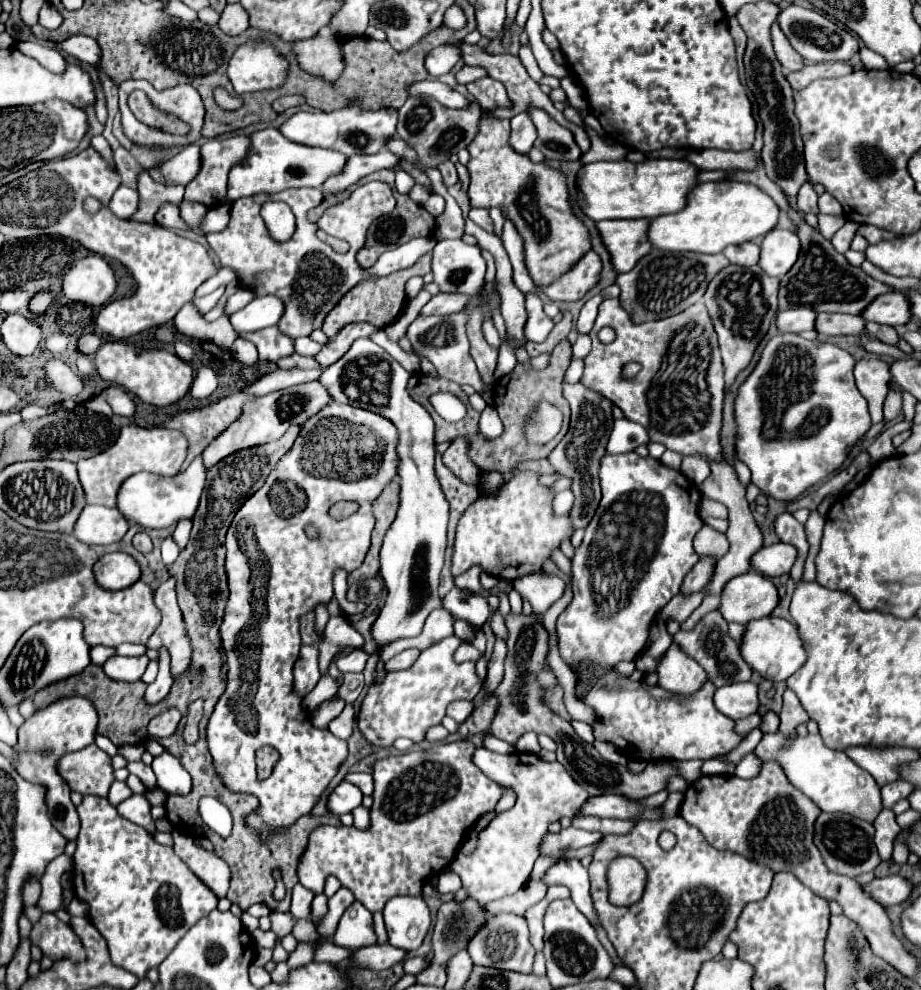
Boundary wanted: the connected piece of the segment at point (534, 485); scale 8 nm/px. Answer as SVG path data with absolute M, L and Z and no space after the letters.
M536 471L516 473L508 483L490 495L480 495L460 517L452 553L452 577L478 565L484 573L514 581L524 575L546 575L544 561L574 533L570 513L554 515L550 487L538 483Z

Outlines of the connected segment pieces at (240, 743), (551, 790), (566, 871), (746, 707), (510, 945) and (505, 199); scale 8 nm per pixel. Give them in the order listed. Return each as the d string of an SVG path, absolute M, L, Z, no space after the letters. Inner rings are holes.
M318 381L256 397L254 401L248 401L244 405L240 419L234 421L220 437L216 437L202 453L204 467L210 469L226 455L276 441L286 433L290 425L302 425L308 419L302 425L300 437L294 441L292 449L276 463L262 489L256 491L240 507L226 533L226 575L230 599L224 623L220 627L220 637L228 655L228 687L210 717L208 747L216 771L220 771L224 779L224 785L230 791L252 793L260 799L260 807L258 811L248 815L248 823L256 831L260 831L262 837L268 837L270 831L276 831L280 827L290 827L302 815L308 815L348 755L346 741L330 735L330 731L326 729L316 729L310 721L310 715L302 709L302 699L294 693L292 669L302 645L301 635L298 633L298 617L302 615L302 611L312 611L318 603L328 603L332 599L332 573L336 567L354 571L362 565L364 555L370 547L370 533L374 529L372 503L380 497L380 491L396 477L396 463L400 463L396 455L398 431L390 419L384 419L382 415L366 409L330 401L332 395L328 395L328 391L324 391L324 385L320 385ZM328 489L350 489L350 501L358 503L358 511L346 519L330 517ZM308 523L314 523L320 529L320 539L312 541L306 537L304 527ZM264 745L276 747L280 753L280 761L274 767L274 773L268 779L260 781L254 769L254 755Z
M478 747L472 759L484 775L512 787L518 797L512 809L498 813L488 823L488 827L478 837L476 849L470 855L456 853L456 859L450 863L450 869L462 879L462 887L470 893L470 897L484 905L488 901L514 895L528 883L532 865L538 859L542 839L548 833L548 825L560 821L562 817L572 819L590 799L590 795L570 777L564 765L558 761L548 763L532 753L516 751L510 755L500 755Z
M578 859L572 861L558 861L542 879L546 885L566 885L570 889L570 899L576 903L580 913L590 921L590 925L600 925L596 909L590 897L590 883L588 871L582 867Z
M752 681L720 687L714 695L714 703L726 717L734 721L744 719L748 715L758 713L758 707L760 707L758 687Z
M508 913L490 917L484 923L484 927L480 927L476 937L472 937L472 941L468 943L468 953L474 961L474 965L508 969L508 971L518 971L518 973L532 973L534 947L528 941L526 919L520 915L508 915Z
M484 111L480 133L468 145L472 155L468 163L468 195L472 207L498 207L516 225L524 241L524 263L538 287L554 283L560 275L568 273L582 255L590 249L590 233L582 219L574 215L566 175L546 165L534 163L528 155L520 155L508 143L510 121L496 119Z

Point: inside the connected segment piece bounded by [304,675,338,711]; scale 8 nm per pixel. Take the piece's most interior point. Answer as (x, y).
(327, 687)

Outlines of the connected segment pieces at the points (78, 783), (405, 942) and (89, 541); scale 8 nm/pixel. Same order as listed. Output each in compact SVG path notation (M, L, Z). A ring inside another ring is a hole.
M96 745L60 757L56 769L68 787L82 795L108 797L108 789L114 781L112 759Z
M392 897L384 907L388 943L404 951L422 945L430 929L430 909L422 897Z
M86 505L80 519L76 521L74 537L86 545L110 545L118 543L128 529L130 523L124 519L124 515L120 515L118 509Z

